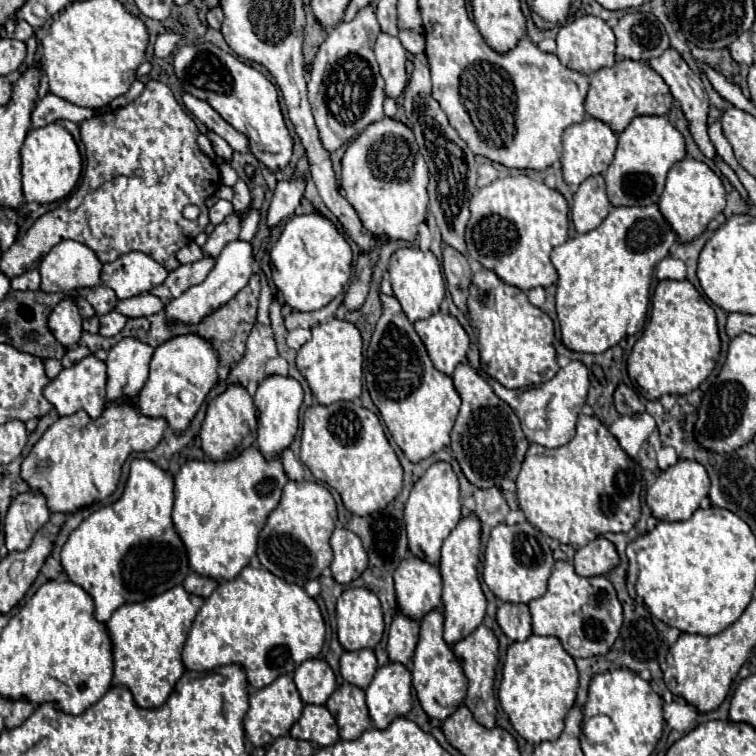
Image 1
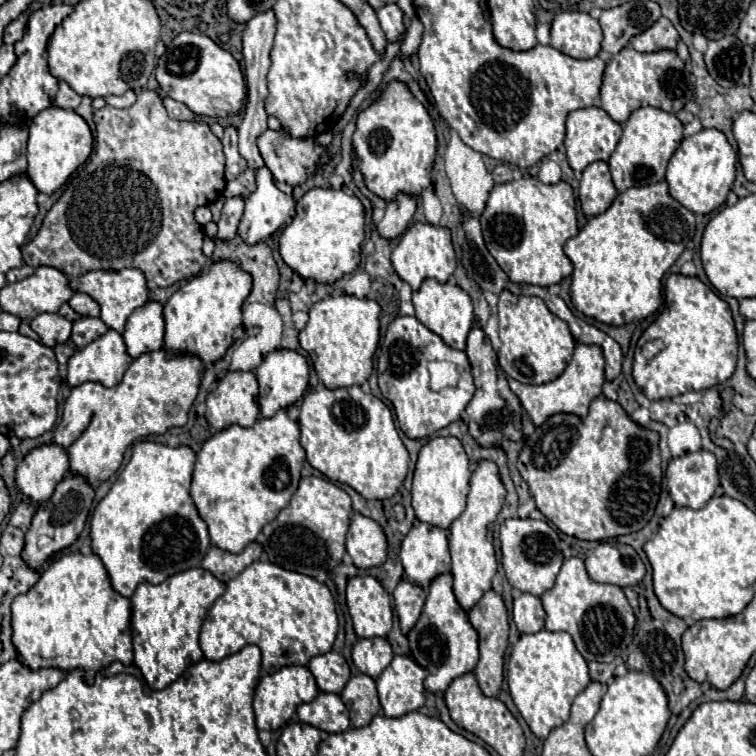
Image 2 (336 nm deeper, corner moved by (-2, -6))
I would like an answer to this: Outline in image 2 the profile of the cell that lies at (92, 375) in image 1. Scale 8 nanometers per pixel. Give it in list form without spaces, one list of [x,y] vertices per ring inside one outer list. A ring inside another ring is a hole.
[[[108,329],[84,349],[74,351],[74,355],[68,359],[66,381],[70,387],[82,385],[86,381],[98,381],[106,387],[114,387],[120,383],[130,363],[132,357],[126,351],[122,335],[114,329]]]

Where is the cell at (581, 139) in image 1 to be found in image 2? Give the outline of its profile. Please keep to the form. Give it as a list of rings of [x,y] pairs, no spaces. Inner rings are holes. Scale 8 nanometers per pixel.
[[[584,107],[572,111],[566,119],[566,139],[564,139],[570,167],[576,173],[580,173],[594,161],[608,161],[612,151],[616,149],[616,143],[620,141],[620,135],[622,125],[612,121],[612,117],[602,107]]]

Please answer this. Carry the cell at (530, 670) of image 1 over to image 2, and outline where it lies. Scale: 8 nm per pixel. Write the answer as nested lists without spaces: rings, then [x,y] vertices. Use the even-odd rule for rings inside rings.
[[[542,629],[538,633],[520,635],[518,643],[512,647],[508,661],[510,695],[524,721],[530,725],[532,733],[540,739],[548,737],[554,727],[568,721],[574,697],[588,683],[588,665],[574,647],[574,641],[568,633],[552,633]]]

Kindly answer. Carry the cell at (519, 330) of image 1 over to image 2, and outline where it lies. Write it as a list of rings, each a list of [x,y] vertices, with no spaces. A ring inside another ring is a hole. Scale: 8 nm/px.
[[[502,291],[498,301],[498,329],[502,339],[498,361],[506,375],[520,383],[548,383],[556,379],[572,359],[574,337],[568,329],[568,323],[550,313],[544,299],[540,297],[526,297]]]

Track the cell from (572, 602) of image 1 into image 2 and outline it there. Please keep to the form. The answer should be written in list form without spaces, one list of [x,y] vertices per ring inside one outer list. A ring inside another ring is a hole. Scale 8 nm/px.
[[[580,557],[564,561],[556,585],[542,595],[542,605],[546,609],[546,629],[570,633],[586,661],[614,661],[634,637],[636,619],[624,591],[616,585],[592,581]]]

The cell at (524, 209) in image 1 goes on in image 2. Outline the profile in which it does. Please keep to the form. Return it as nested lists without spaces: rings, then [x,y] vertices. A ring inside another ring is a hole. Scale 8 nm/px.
[[[536,177],[500,183],[492,189],[480,217],[482,233],[490,255],[498,261],[512,283],[548,287],[572,273],[572,261],[564,253],[564,243],[578,233],[576,199],[568,183],[544,185]]]

